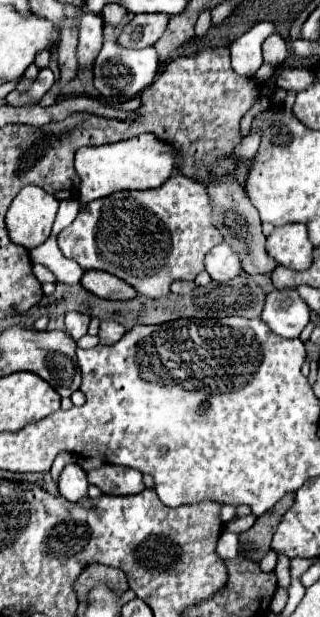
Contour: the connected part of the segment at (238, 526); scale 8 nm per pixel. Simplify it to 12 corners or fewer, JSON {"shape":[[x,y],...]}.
{"shape":[[253,514],[235,518],[225,524],[225,530],[241,534],[255,524]]}

